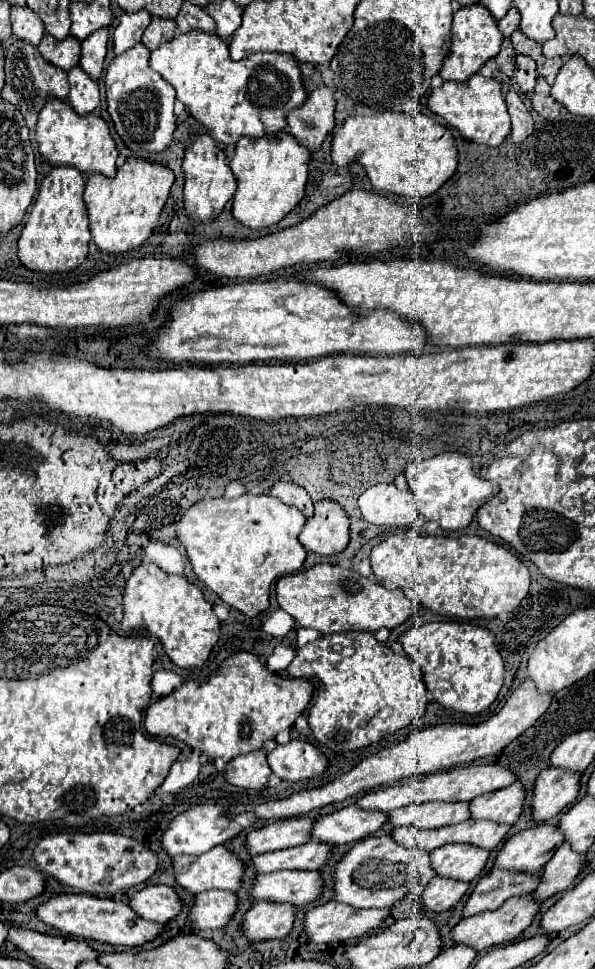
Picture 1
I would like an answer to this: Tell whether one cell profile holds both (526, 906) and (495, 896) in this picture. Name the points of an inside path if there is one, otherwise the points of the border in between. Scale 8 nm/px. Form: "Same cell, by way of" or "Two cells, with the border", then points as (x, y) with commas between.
Two cells, with the border (463, 918), (473, 917), (474, 915), (485, 913), (486, 911), (495, 911), (512, 897), (531, 894)

